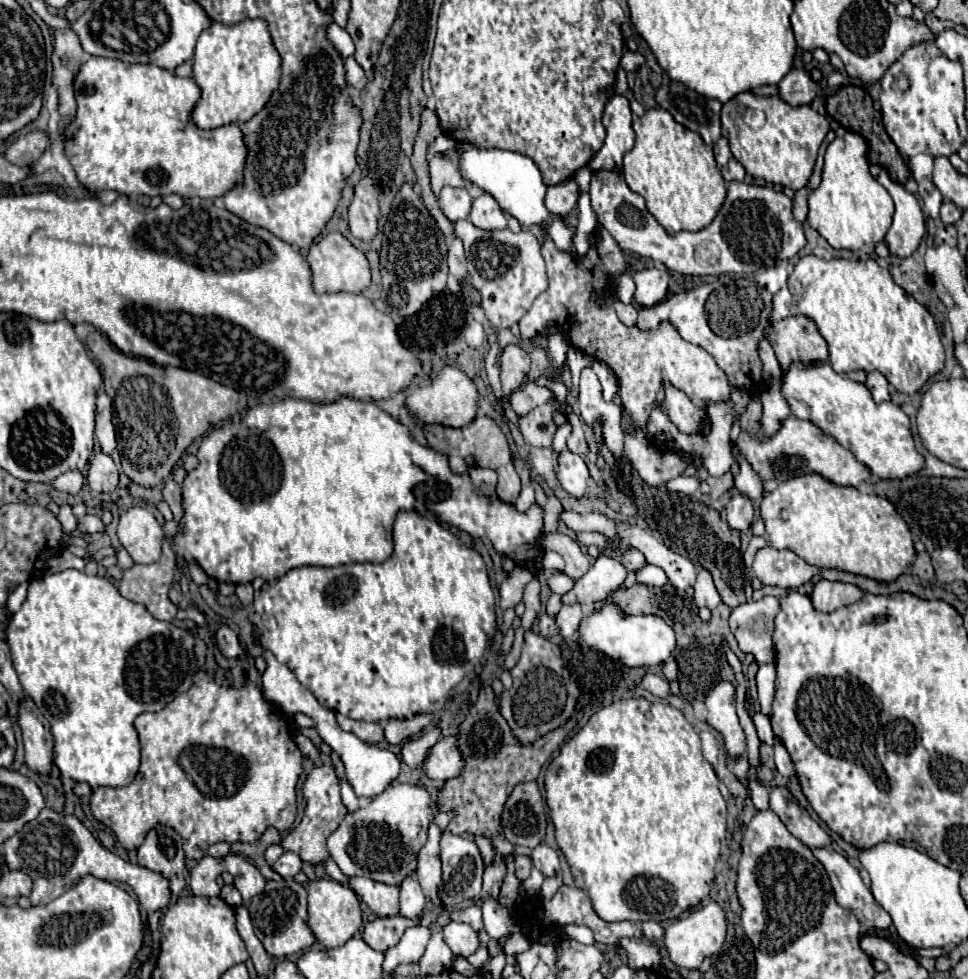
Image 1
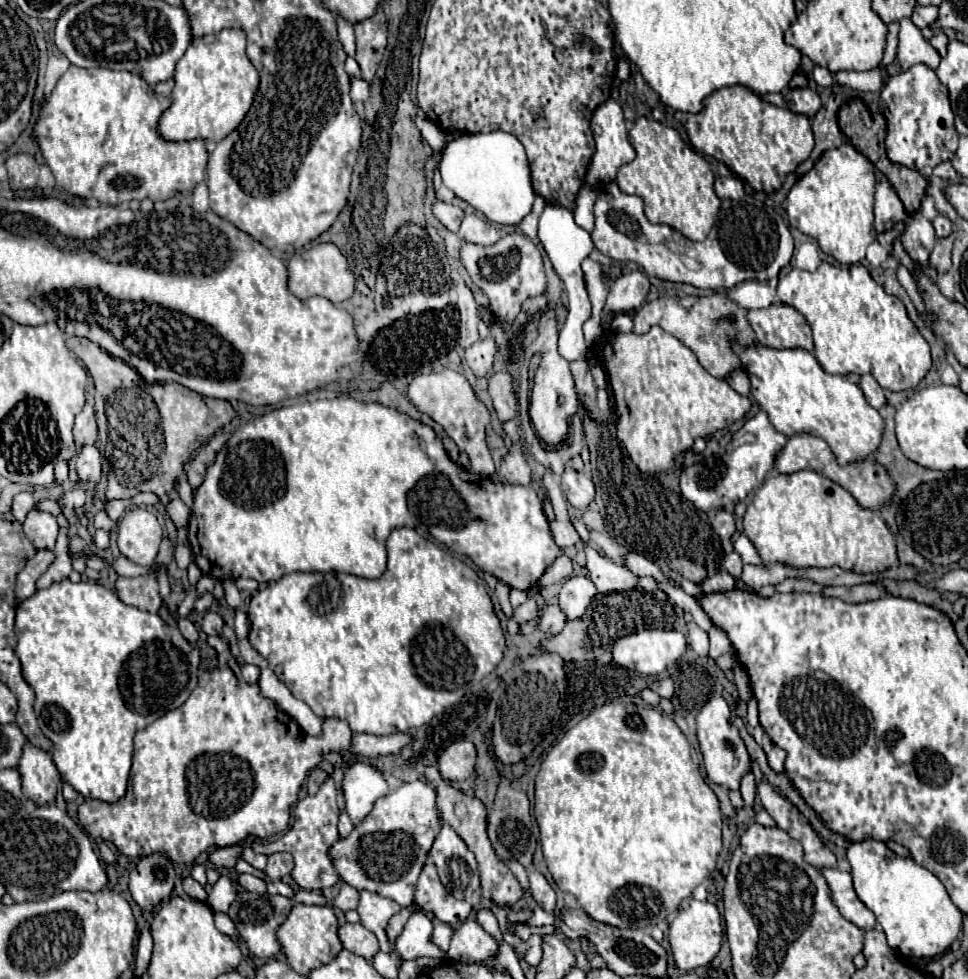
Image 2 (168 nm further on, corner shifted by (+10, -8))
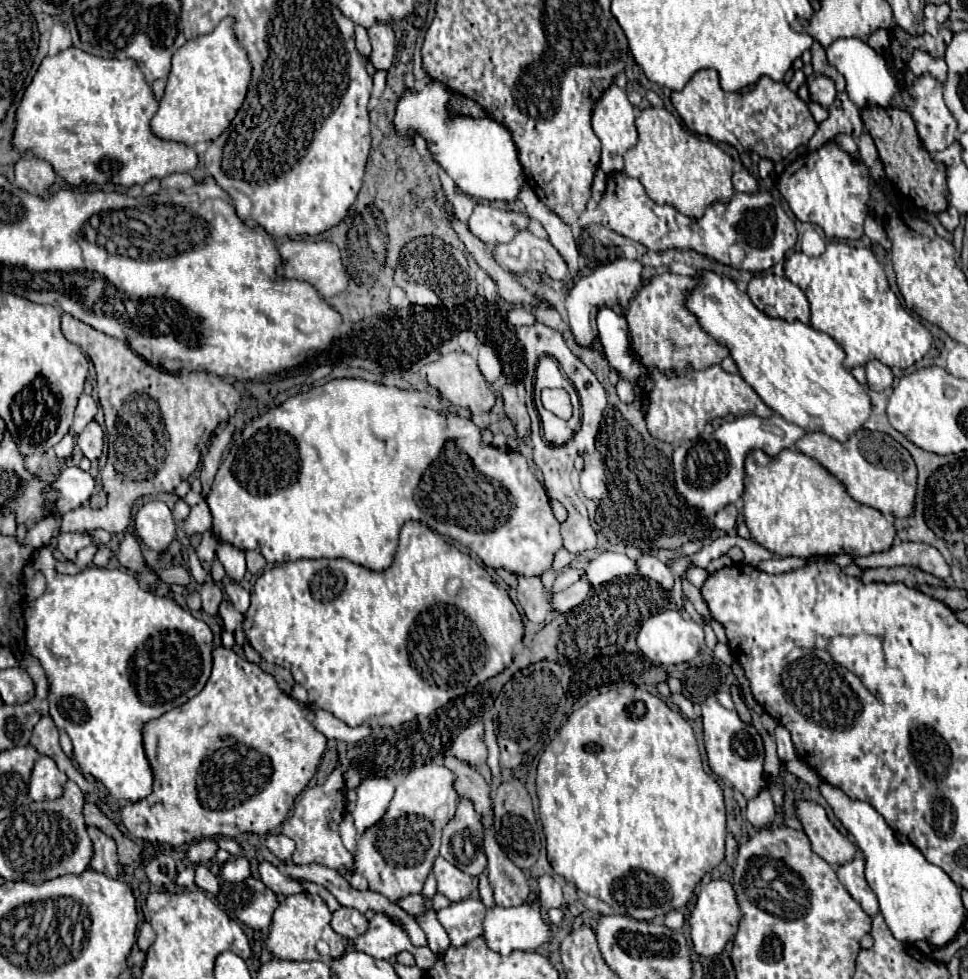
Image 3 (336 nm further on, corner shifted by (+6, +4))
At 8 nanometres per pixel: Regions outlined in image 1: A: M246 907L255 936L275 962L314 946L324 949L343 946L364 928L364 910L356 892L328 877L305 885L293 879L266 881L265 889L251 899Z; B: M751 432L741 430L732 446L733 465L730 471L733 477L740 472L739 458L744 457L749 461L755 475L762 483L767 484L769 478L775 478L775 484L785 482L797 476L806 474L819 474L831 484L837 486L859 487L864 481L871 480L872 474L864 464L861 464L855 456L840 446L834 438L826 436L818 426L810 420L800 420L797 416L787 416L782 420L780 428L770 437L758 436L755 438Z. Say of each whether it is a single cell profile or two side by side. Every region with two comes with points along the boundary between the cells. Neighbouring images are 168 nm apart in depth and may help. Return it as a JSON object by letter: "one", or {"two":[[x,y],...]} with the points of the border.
{"A":{"two":[[305,884],[307,893],[307,922],[308,927],[316,937],[317,945]]},"B":"one"}

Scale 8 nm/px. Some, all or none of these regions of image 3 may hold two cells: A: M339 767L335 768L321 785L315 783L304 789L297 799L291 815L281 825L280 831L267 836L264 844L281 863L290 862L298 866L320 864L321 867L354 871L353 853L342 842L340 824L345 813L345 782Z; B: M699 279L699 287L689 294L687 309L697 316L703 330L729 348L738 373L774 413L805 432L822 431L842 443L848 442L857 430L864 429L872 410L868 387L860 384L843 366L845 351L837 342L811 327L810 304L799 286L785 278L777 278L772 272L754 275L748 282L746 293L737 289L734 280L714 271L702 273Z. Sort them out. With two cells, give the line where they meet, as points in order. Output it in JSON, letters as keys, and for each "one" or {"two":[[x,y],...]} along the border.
{"A":{"two":[[280,832],[294,841],[295,846],[291,857],[292,860]]},"B":{"two":[[746,292],[750,301],[765,314],[787,321],[797,320],[809,325]]}}

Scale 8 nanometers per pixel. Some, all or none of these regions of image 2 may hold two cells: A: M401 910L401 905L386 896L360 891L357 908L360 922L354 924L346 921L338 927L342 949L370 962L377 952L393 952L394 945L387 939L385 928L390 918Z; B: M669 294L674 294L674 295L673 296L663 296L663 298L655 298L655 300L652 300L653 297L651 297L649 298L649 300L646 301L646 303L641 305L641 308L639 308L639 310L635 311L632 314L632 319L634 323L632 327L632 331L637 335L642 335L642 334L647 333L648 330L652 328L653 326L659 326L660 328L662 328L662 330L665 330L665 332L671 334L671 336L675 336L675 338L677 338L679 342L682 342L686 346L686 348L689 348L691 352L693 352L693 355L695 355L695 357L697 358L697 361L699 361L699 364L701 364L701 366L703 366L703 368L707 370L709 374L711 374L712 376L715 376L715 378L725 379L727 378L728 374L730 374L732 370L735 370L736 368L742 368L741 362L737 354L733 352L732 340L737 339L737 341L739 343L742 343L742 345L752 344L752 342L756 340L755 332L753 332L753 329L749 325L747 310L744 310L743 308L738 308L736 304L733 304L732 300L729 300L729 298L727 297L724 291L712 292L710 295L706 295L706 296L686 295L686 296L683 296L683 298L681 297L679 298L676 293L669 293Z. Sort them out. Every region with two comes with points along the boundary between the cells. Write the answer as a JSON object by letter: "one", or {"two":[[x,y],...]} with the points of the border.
{"A":{"two":[[359,923],[366,927],[376,938],[380,950]]},"B":"one"}

